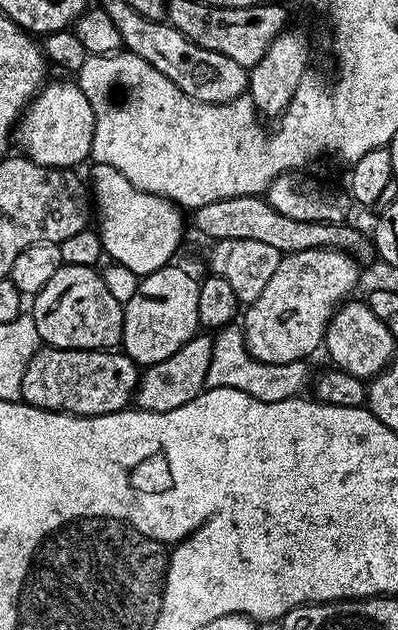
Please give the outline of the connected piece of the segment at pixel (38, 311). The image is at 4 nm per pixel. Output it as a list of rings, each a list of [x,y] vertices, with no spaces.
[[[61,265],[58,271],[54,271],[54,276],[51,277],[50,283],[46,283],[46,287],[42,287],[42,291],[38,291],[31,298],[32,308],[30,308],[30,314],[34,319],[34,323],[38,327],[38,335],[40,336],[41,342],[45,346],[53,349],[107,349],[109,351],[115,350],[117,346],[121,344],[123,339],[123,313],[121,298],[118,299],[114,294],[108,290],[108,285],[103,281],[102,278],[96,274],[97,270],[91,265]]]

